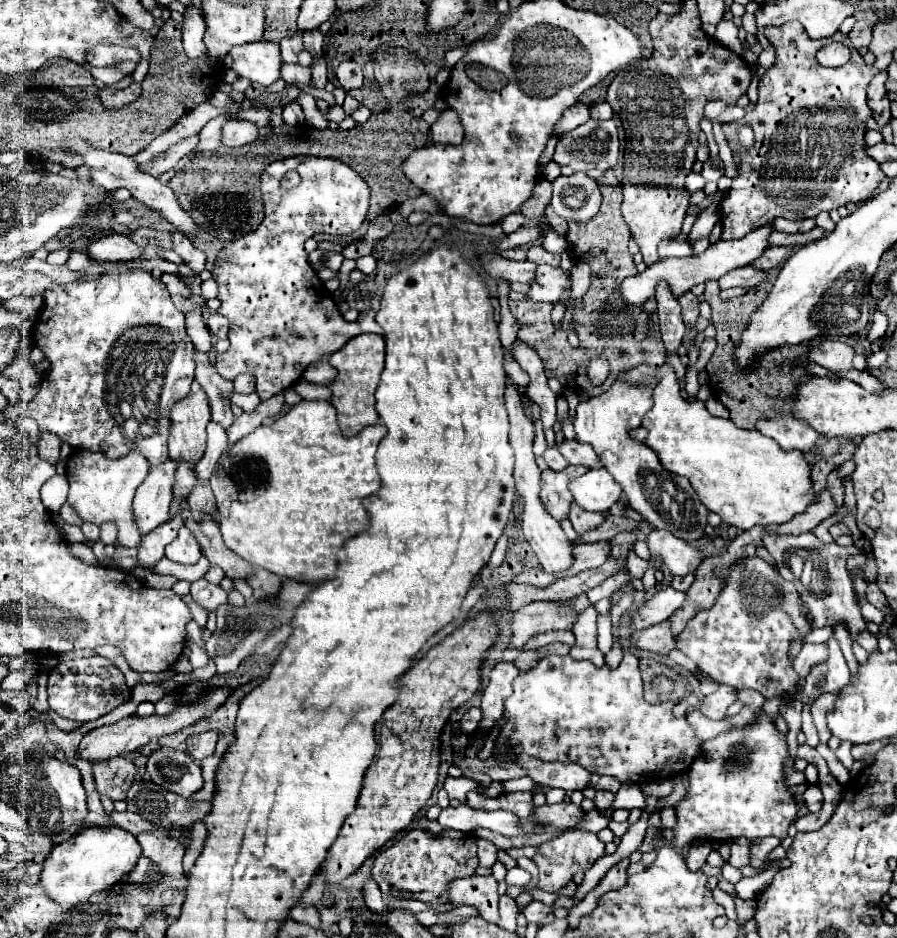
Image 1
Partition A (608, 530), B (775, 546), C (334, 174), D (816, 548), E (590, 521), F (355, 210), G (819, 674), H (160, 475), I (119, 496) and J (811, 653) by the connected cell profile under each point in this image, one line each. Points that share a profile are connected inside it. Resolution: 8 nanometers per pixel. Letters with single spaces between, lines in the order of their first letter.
A
B D
C F
E
G
H
I
J

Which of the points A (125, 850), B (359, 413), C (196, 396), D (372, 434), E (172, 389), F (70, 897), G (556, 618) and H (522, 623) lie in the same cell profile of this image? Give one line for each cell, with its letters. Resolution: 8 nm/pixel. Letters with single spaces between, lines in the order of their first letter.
A F
B
C
D
E
G H

